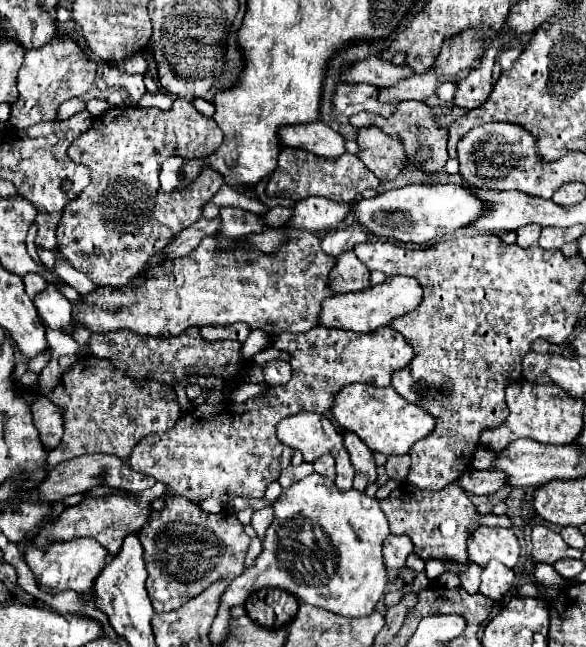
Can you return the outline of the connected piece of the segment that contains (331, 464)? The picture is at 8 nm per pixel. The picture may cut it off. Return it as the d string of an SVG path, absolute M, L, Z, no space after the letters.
M323 455L315 461L315 471L323 477L335 479L335 459L331 459L331 455Z

